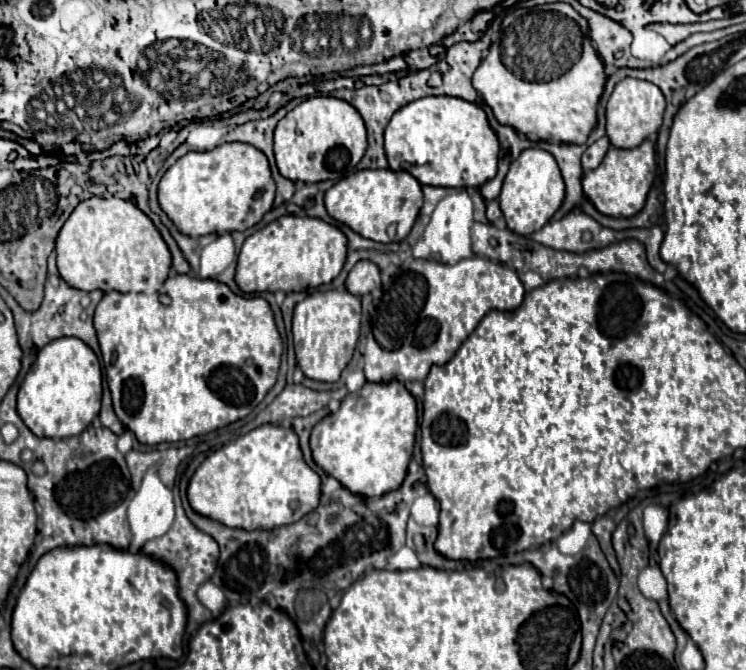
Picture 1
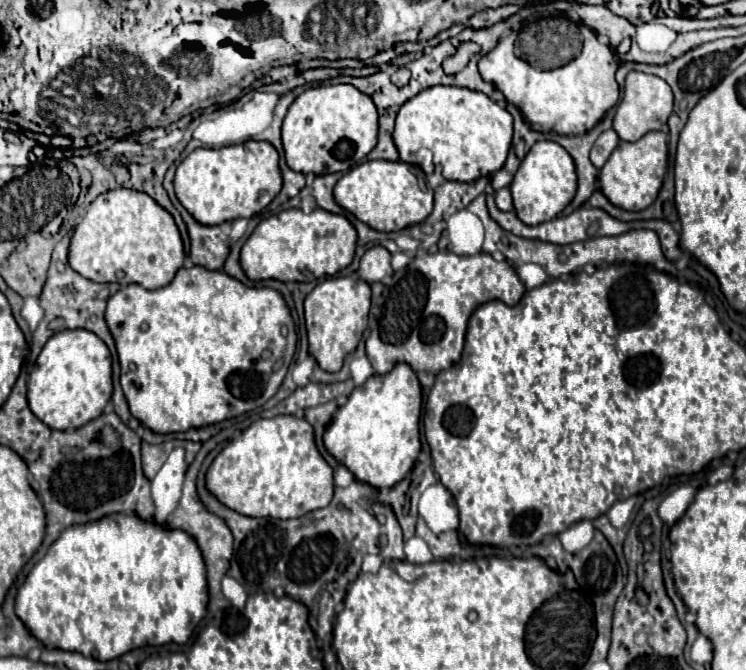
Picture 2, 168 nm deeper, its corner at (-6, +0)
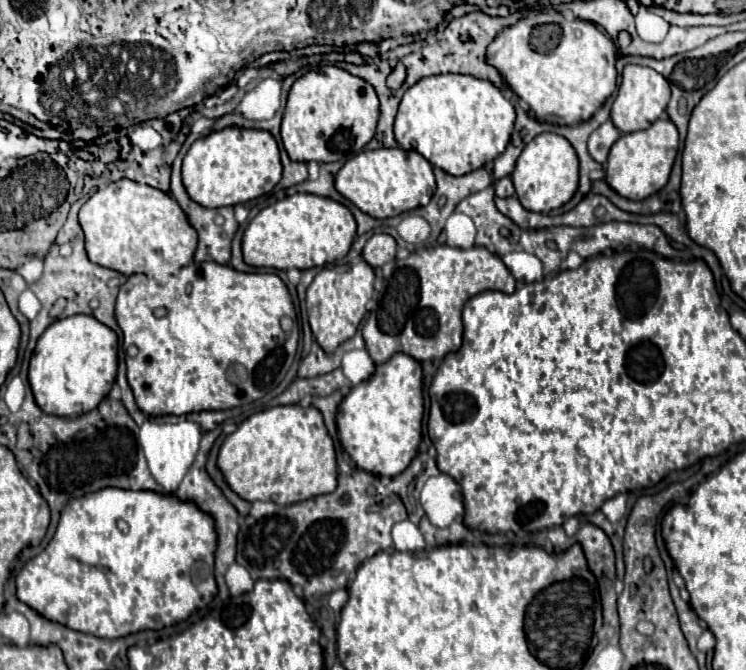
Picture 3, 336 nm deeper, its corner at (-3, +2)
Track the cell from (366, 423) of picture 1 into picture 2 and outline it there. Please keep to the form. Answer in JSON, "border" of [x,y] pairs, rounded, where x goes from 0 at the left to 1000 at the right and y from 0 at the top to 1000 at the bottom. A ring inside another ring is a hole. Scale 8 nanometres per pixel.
{"border":[[[534,542],[523,557],[499,560],[488,575],[477,578],[469,587],[466,601],[461,607],[453,607],[442,634],[434,643],[434,667],[453,691],[464,694],[480,718],[493,721],[504,730],[525,727],[550,706],[563,676],[563,637],[560,637],[563,613],[566,613],[566,584],[560,563],[544,542]]]}

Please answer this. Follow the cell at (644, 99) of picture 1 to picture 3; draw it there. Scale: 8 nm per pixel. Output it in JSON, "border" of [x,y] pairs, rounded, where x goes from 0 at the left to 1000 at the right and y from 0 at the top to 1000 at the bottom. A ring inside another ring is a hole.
{"border":[[[838,97],[832,130],[819,160],[819,181],[832,199],[849,199],[849,196],[867,193],[873,184],[878,184],[891,169],[894,151],[897,151],[897,124],[889,112],[883,112],[881,106],[870,100]]]}

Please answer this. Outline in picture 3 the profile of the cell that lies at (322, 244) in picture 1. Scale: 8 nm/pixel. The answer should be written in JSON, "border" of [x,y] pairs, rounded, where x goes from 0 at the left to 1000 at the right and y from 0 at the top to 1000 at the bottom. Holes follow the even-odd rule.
{"border":[[[395,288],[369,306],[350,312],[328,342],[326,351],[326,387],[339,399],[366,401],[414,401],[414,393],[433,399],[460,387],[479,348],[473,318],[441,294],[425,294],[420,288]]]}

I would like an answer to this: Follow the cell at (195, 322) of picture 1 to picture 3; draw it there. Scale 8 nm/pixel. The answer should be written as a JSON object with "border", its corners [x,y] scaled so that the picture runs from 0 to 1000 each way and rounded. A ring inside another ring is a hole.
{"border":[[[288,390],[253,393],[227,428],[197,419],[186,407],[176,410],[160,431],[154,470],[165,494],[165,518],[184,518],[184,530],[170,533],[170,566],[186,610],[202,622],[291,613],[336,601],[379,569],[401,512],[393,446],[374,410],[323,407],[310,396],[291,396]],[[213,458],[224,458],[227,467],[208,473]]]}

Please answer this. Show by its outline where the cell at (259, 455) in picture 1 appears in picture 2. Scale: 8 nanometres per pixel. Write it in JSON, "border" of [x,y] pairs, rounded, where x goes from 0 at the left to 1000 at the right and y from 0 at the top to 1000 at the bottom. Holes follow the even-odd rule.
{"border":[[[391,619],[346,625],[319,655],[308,658],[279,697],[276,727],[284,733],[284,739],[290,739],[290,745],[295,745],[295,751],[322,769],[365,775],[397,775],[416,763],[437,757],[448,736],[445,700],[424,670],[418,634],[410,625],[397,625]]]}

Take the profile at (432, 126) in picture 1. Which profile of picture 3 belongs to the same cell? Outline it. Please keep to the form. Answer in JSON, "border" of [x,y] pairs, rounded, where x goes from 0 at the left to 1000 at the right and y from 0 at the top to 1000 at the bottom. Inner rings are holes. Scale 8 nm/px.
{"border":[[[597,109],[567,115],[543,136],[529,175],[529,207],[543,222],[562,225],[578,246],[602,261],[623,261],[677,225],[688,187],[690,163],[658,121]]]}

